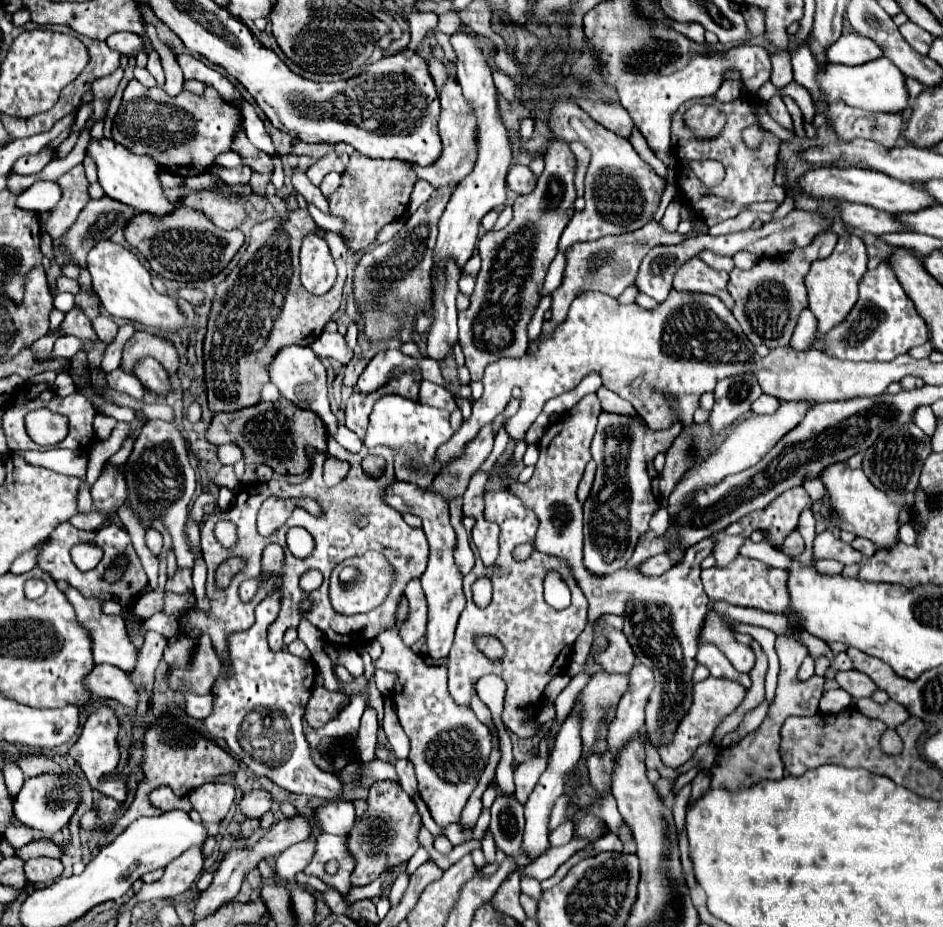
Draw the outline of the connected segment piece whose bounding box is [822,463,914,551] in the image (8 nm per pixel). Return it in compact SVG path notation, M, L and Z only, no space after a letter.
M844 463L830 465L822 473L822 483L828 489L830 503L832 503L832 523L838 529L850 531L856 537L870 539L876 545L876 551L882 549L892 549L900 539L898 539L898 515L906 505L914 505L914 493L902 493L894 495L894 499L882 491L878 491L870 481L866 479L862 469L848 469Z

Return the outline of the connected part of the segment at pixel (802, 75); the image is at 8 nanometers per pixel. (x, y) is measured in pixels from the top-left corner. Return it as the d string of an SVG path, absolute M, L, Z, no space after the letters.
M804 45L800 49L792 49L792 67L794 67L794 81L804 85L814 97L814 101L826 99L826 103L830 105L836 99L842 99L844 103L870 113L902 113L908 107L906 77L886 57L876 59L874 63L864 63L862 67L842 67L830 63L826 71L822 71L818 69L810 49Z

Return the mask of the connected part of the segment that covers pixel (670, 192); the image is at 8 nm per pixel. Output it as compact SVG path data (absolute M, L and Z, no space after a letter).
M668 183L668 185L666 185L666 189L664 189L664 195L662 195L660 207L658 207L658 211L654 213L654 221L660 221L660 219L662 219L662 215L664 215L664 211L666 211L668 203L670 203L670 201L676 197L676 193L678 193L676 185L674 185L674 183Z

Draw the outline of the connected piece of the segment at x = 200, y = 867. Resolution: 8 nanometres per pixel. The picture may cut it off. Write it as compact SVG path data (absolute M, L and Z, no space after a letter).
M204 843L190 847L184 851L178 859L170 861L166 867L166 873L162 875L160 881L142 885L140 893L136 893L138 901L148 901L148 899L174 899L182 893L186 893L200 873L204 871Z

